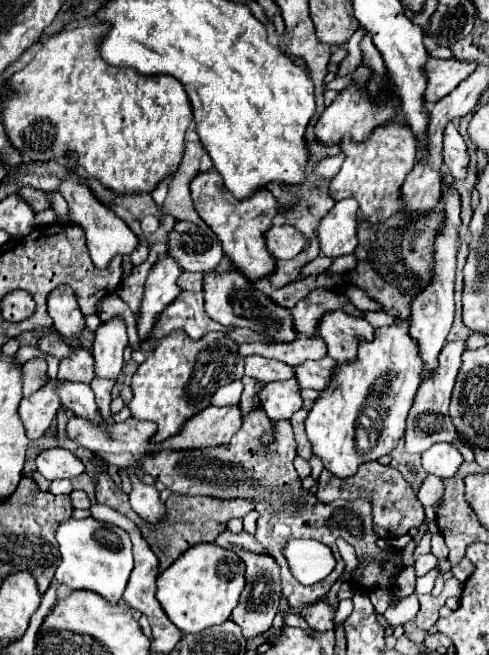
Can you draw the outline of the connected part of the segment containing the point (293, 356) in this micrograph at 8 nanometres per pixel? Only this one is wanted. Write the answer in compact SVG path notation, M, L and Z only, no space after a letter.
M297 337L295 341L289 343L251 343L251 345L241 345L241 355L261 355L261 357L271 357L279 359L291 367L301 365L307 359L321 359L327 355L325 341L321 337Z

